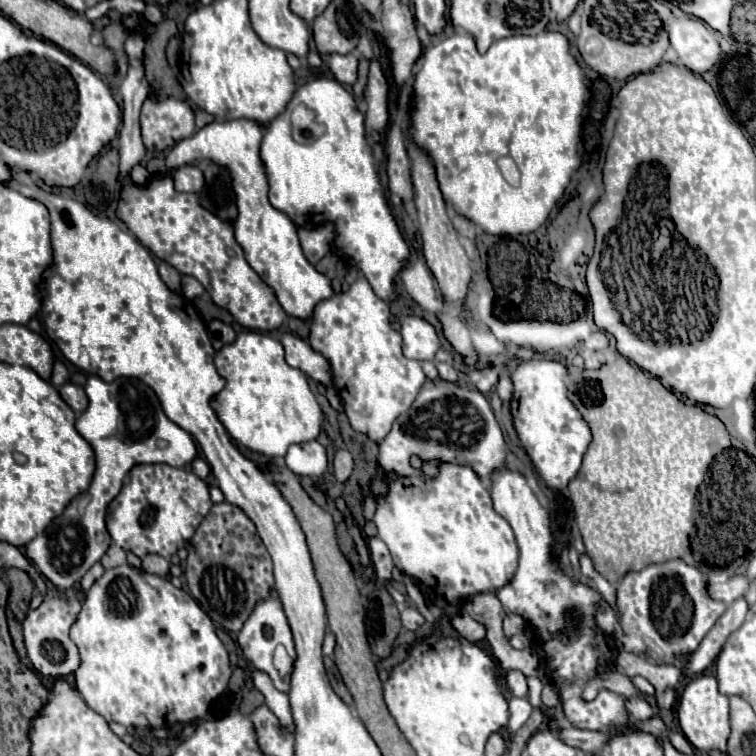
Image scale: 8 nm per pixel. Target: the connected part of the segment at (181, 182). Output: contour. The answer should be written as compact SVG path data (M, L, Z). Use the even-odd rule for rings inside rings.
M181 166L173 176L175 188L179 188L179 192L201 192L201 188L205 186L203 172L197 166Z

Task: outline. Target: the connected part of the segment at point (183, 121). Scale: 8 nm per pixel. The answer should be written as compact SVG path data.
M165 98L157 102L145 100L141 108L141 136L145 146L153 150L165 150L171 148L175 142L195 134L195 112L197 112L197 104L193 102L181 102L175 98Z

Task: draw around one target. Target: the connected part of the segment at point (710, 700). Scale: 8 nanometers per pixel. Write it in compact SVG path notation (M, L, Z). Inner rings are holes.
M701 674L687 684L687 688L679 700L677 718L679 718L683 734L695 748L699 748L703 752L709 752L709 750L719 750L721 754L727 752L727 738L729 738L729 730L731 730L729 728L729 698L717 690L715 676Z

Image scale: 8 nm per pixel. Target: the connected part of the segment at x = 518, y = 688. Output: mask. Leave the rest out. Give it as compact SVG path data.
M509 670L505 678L507 678L509 690L513 692L513 696L527 696L529 688L527 688L527 678L525 678L523 672L519 672L519 670Z

